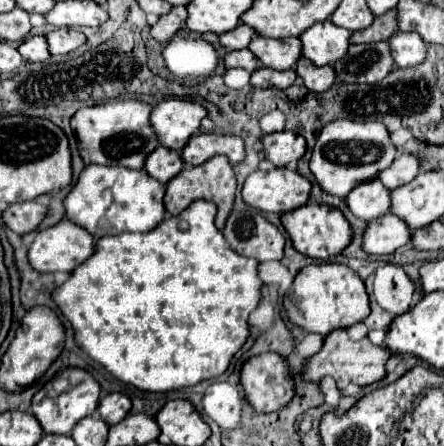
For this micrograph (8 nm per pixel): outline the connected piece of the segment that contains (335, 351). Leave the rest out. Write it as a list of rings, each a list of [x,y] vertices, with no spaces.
[[[341,328],[337,332],[331,332],[325,338],[323,348],[315,356],[309,358],[303,378],[307,382],[319,382],[323,376],[333,376],[341,390],[345,390],[349,384],[369,386],[369,384],[375,384],[375,382],[385,378],[385,362],[389,360],[389,356],[391,356],[389,348],[375,346],[369,338],[363,338],[363,340],[355,342],[355,340],[349,338],[347,330]]]

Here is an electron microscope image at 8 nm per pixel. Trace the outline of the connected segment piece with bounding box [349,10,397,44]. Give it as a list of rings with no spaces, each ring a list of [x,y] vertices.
[[[389,10],[381,16],[375,16],[373,24],[365,30],[357,30],[351,34],[349,42],[351,44],[363,44],[363,42],[381,42],[381,40],[389,40],[389,36],[397,30],[397,12]]]

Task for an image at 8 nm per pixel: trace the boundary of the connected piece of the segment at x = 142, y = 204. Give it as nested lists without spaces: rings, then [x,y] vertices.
[[[89,164],[81,172],[75,188],[65,198],[65,208],[67,208],[67,218],[71,222],[83,226],[95,238],[101,238],[121,232],[153,230],[165,218],[163,196],[165,196],[165,186],[155,178],[147,176],[143,170]]]

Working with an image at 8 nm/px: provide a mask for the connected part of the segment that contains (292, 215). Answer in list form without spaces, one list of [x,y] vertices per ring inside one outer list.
[[[327,204],[299,206],[291,212],[285,212],[281,222],[283,222],[285,230],[289,232],[293,246],[301,254],[315,258],[315,260],[329,260],[331,256],[339,256],[349,246],[349,242],[353,240],[353,230],[351,230],[351,224],[347,222],[347,218],[341,214],[341,210],[327,206]]]

